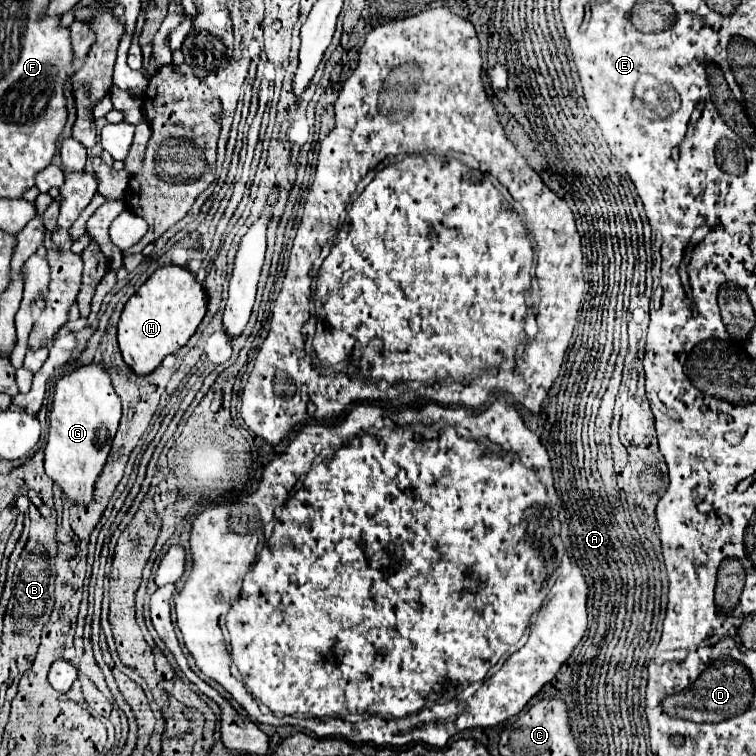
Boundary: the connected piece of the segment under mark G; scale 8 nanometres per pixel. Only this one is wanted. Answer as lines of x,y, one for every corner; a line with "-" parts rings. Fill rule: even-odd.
101,365
81,367
57,381
51,409
51,427
45,445
45,473
77,505
93,501
95,481
101,475
121,419
121,401

